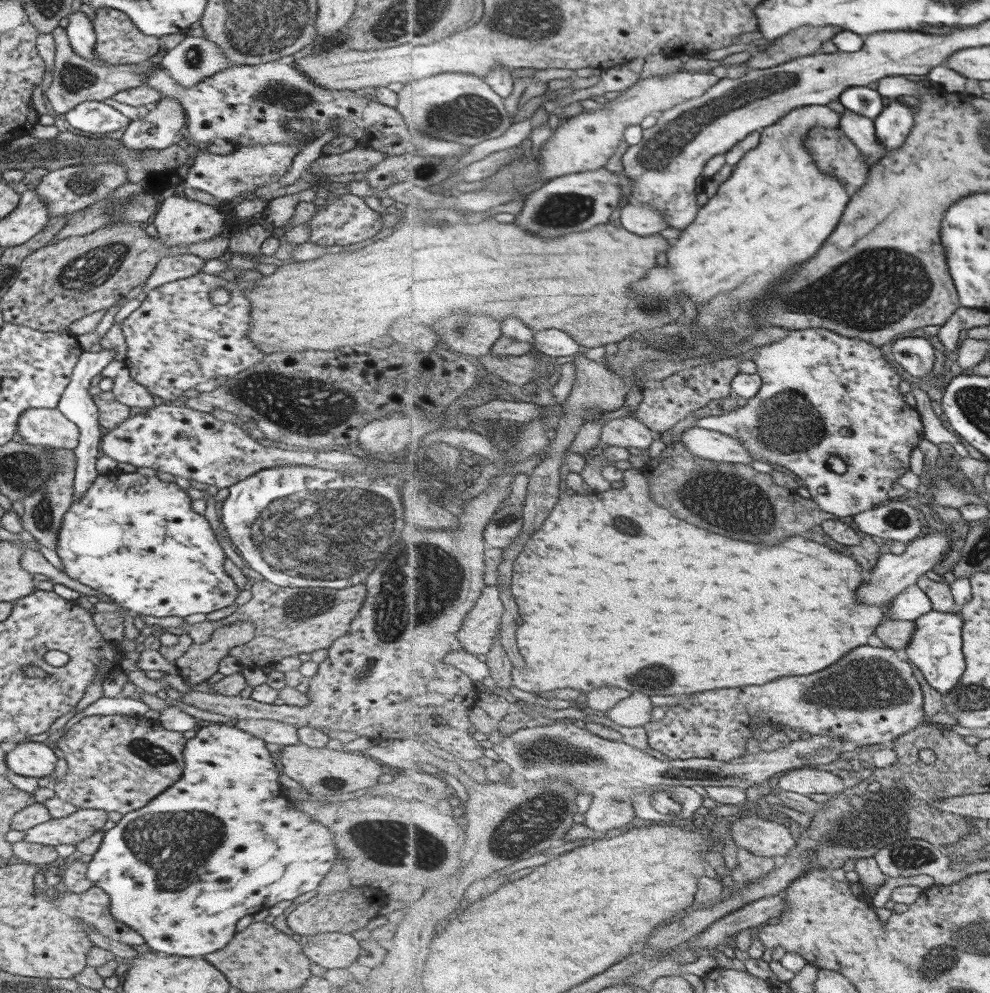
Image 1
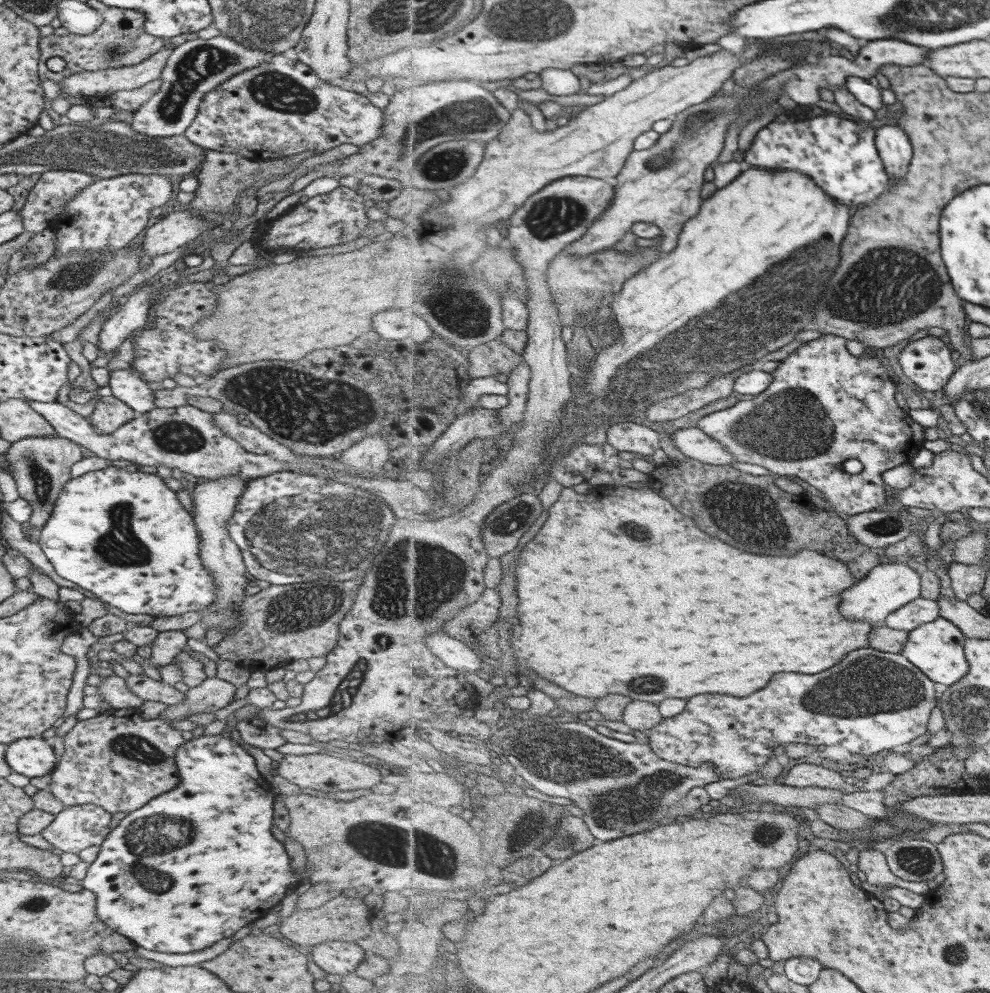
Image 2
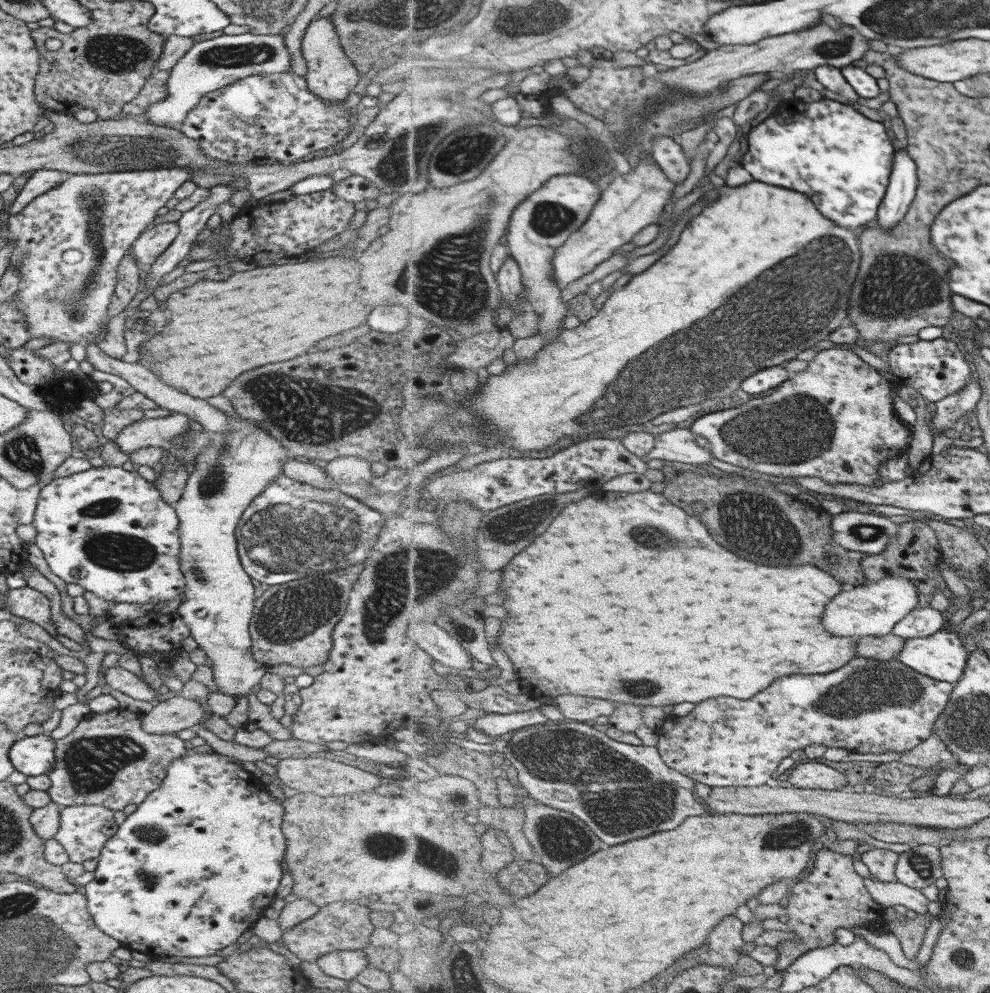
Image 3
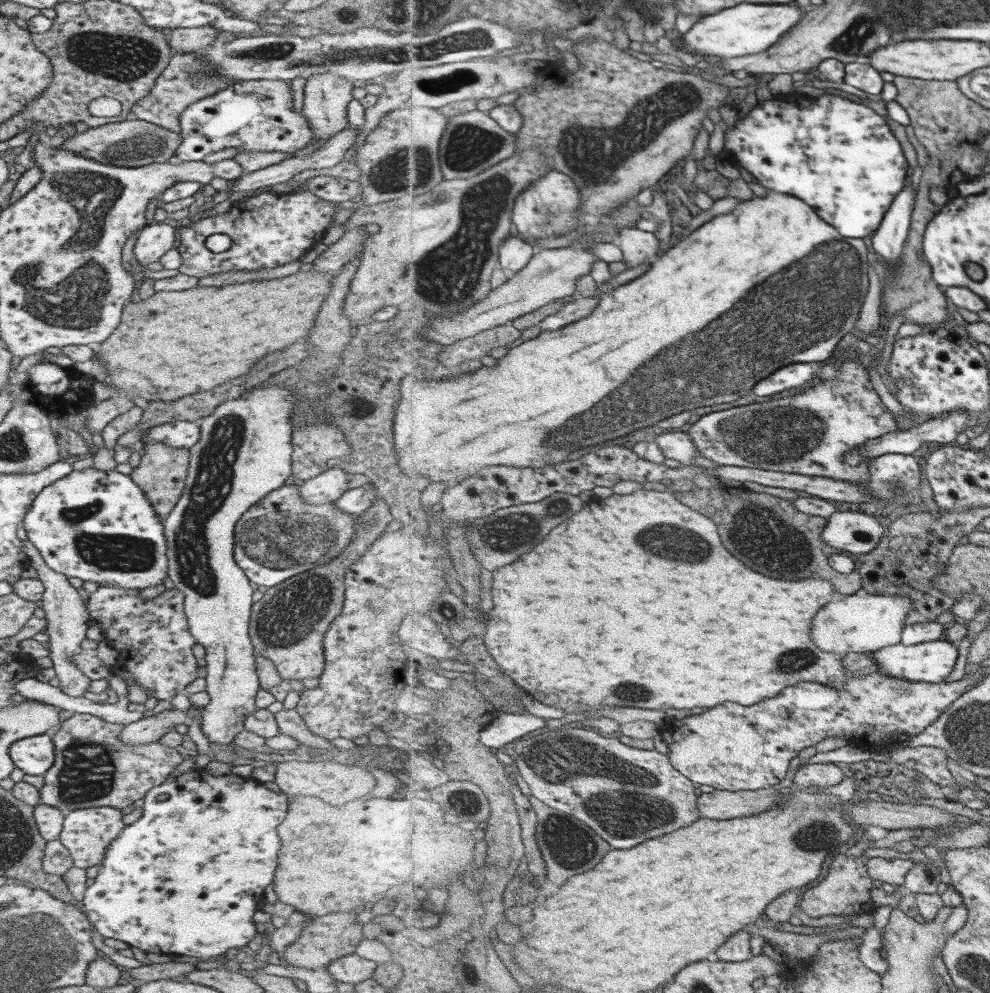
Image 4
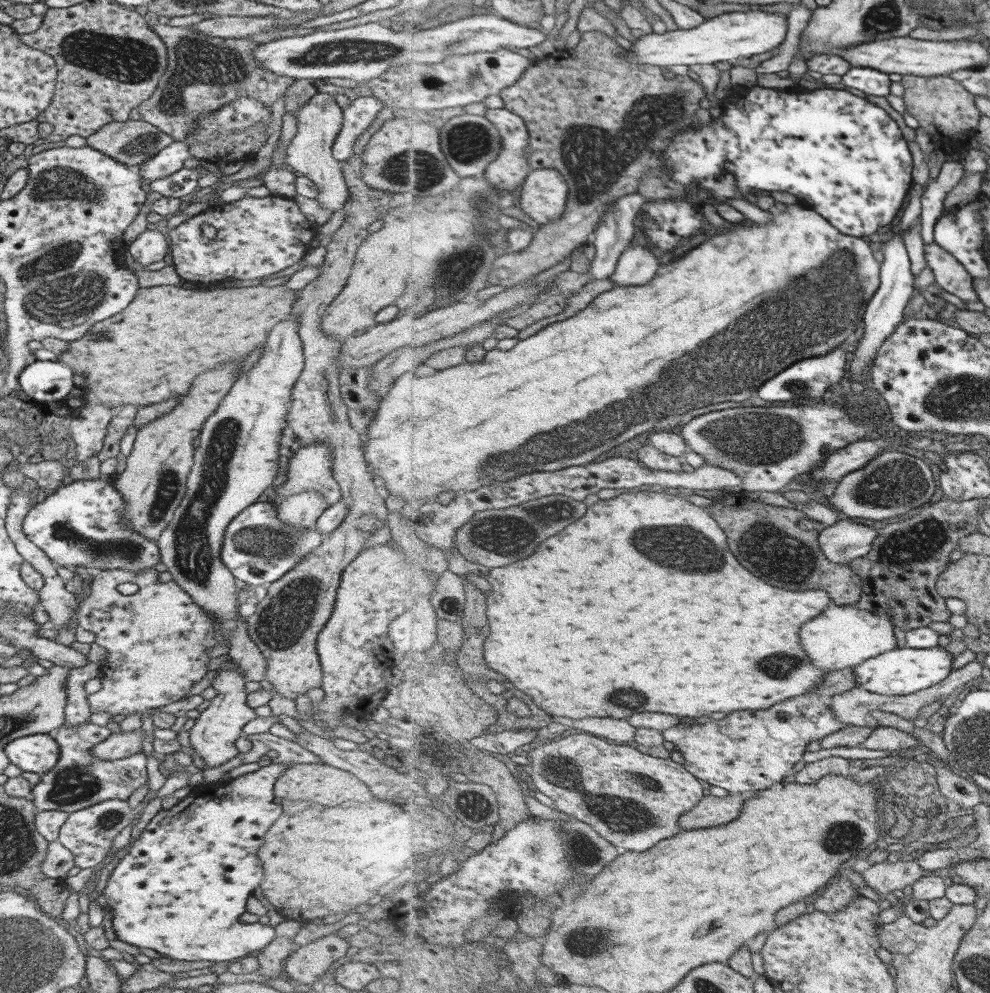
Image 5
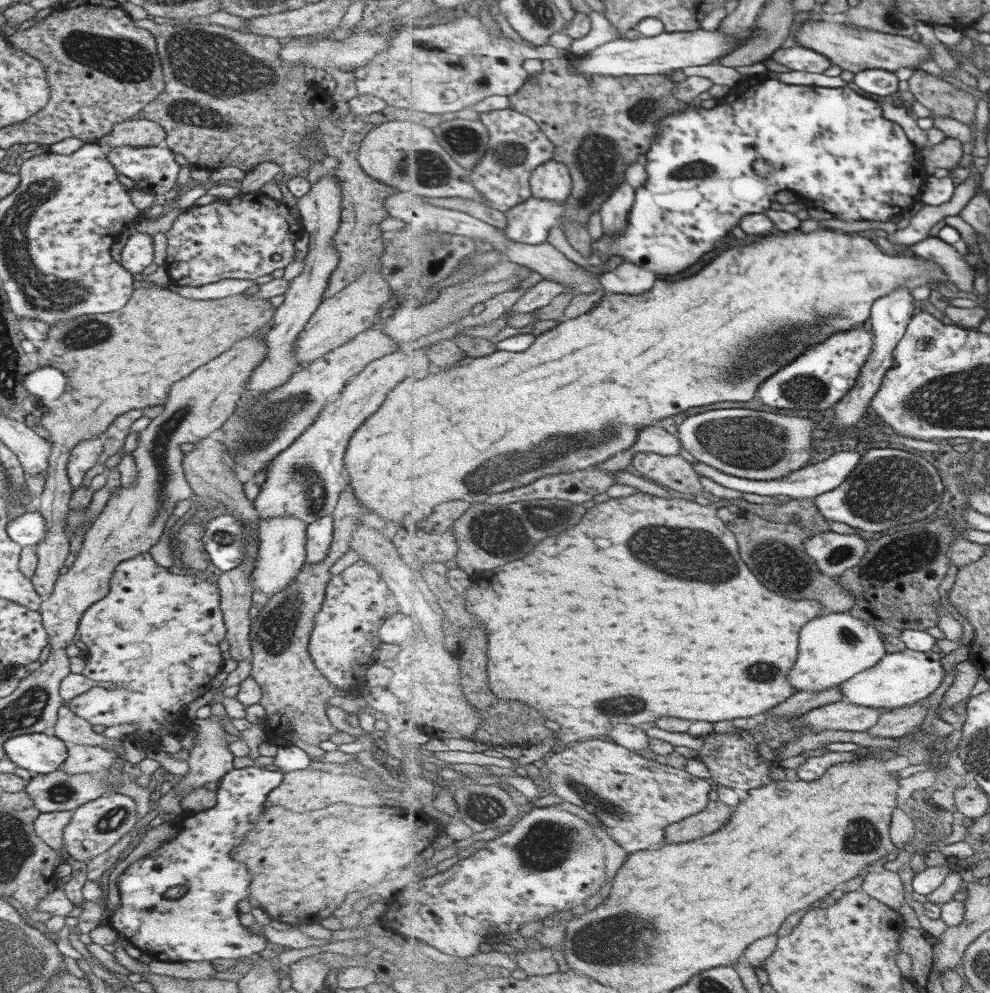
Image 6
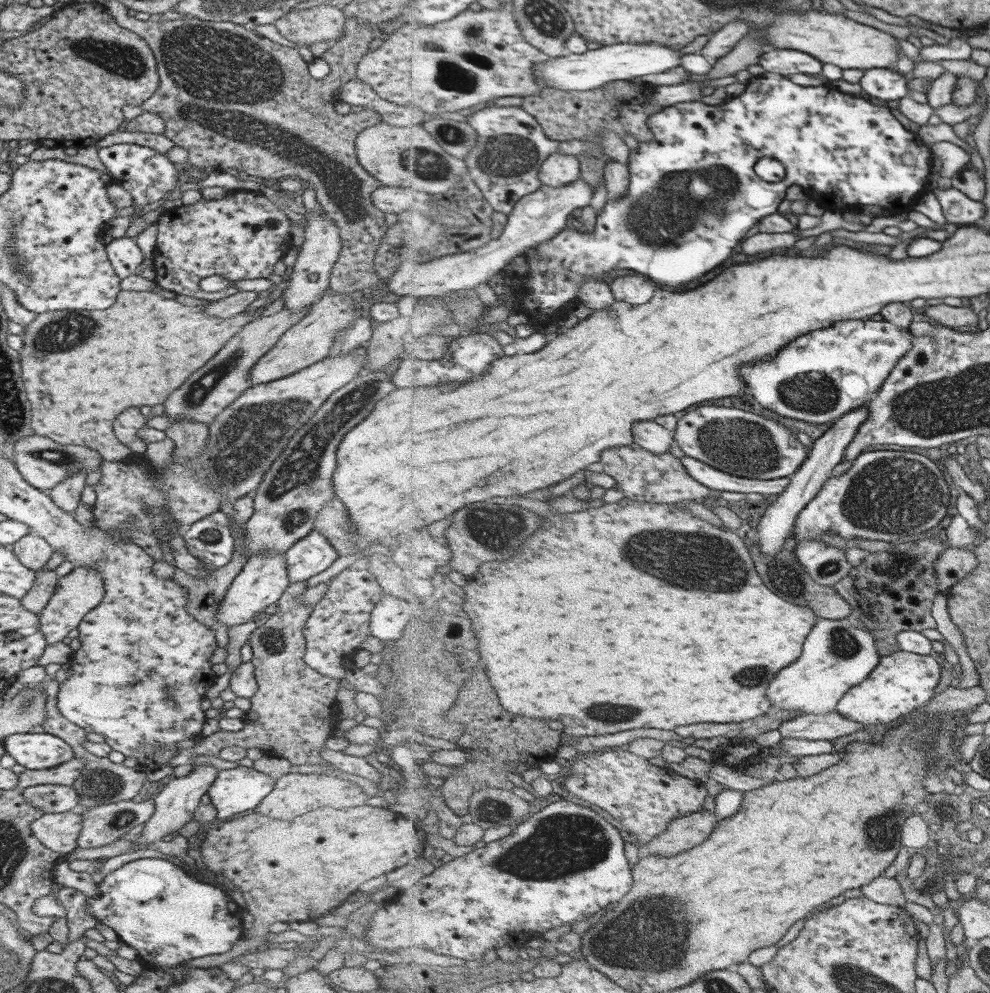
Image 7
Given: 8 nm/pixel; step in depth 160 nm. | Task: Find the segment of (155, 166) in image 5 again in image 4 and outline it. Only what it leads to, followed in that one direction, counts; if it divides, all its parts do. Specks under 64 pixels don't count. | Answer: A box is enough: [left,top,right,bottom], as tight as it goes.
[171,80,313,162]

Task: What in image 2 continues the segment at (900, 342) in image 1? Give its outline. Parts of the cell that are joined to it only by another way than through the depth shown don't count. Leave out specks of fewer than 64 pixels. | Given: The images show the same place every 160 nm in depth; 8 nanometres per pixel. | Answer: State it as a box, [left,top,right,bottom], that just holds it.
[899,335,959,392]

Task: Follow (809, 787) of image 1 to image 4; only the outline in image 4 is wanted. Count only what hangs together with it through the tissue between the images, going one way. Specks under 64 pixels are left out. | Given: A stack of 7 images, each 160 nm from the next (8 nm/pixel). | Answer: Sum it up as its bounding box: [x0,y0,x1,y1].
[795,763,846,788]

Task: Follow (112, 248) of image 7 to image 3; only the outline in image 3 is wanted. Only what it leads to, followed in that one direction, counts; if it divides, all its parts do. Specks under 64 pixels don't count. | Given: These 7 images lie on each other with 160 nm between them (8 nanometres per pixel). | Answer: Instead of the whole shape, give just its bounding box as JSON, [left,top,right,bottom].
[132,222,180,269]

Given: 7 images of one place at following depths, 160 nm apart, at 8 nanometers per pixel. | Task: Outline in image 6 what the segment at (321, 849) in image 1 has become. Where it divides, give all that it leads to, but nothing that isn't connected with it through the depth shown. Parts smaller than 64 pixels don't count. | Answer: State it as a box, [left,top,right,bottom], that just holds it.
[108,746,310,962]

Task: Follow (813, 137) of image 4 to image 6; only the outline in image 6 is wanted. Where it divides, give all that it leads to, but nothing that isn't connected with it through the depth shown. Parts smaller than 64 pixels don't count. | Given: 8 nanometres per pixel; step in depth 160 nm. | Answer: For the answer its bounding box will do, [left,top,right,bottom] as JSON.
[593,78,931,276]

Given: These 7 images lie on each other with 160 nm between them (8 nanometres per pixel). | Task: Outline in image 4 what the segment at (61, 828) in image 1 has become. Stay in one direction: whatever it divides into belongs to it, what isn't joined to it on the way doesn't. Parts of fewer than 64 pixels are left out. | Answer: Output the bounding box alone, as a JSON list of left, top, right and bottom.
[59,806,126,869]

